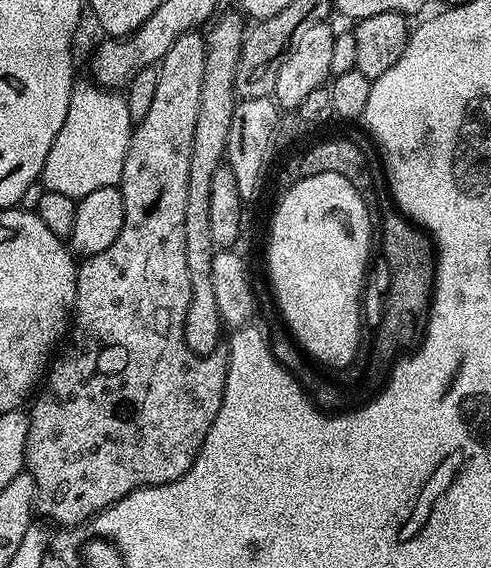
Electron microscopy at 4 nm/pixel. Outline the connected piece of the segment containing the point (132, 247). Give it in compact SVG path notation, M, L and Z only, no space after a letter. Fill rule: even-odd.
M193 31L183 33L176 40L174 47L170 47L170 51L166 51L166 55L158 62L158 85L155 88L154 101L146 113L146 117L135 122L132 130L132 138L128 144L126 151L126 159L122 163L122 167L118 170L120 174L120 184L118 186L122 195L122 203L124 204L124 218L122 219L122 231L118 231L118 239L114 239L114 243L110 243L110 247L106 247L106 251L98 251L98 255L93 257L83 258L79 262L76 270L76 304L74 306L74 328L71 330L70 336L67 338L66 344L59 350L58 356L51 362L50 368L47 370L46 376L42 381L42 388L35 394L34 400L31 402L32 409L28 413L28 438L26 439L26 451L24 452L24 463L26 472L34 479L36 484L36 496L38 498L38 509L45 513L52 521L57 521L57 526L60 527L76 527L81 523L87 523L92 520L96 514L104 509L109 509L118 499L122 499L126 495L130 495L136 489L145 489L147 485L169 485L171 481L177 481L182 475L186 475L186 471L190 471L190 467L194 463L194 459L198 455L198 451L202 447L202 443L206 439L206 431L210 431L210 427L214 423L214 419L218 415L218 407L222 407L222 395L226 387L226 375L228 374L228 363L223 352L217 351L208 354L207 357L200 357L194 351L190 351L190 347L184 341L184 320L186 319L186 307L190 307L190 299L192 292L190 291L190 279L186 271L186 183L190 179L190 151L192 150L192 140L194 139L194 123L198 123L198 107L202 99L202 75L206 71L206 37L203 32Z

